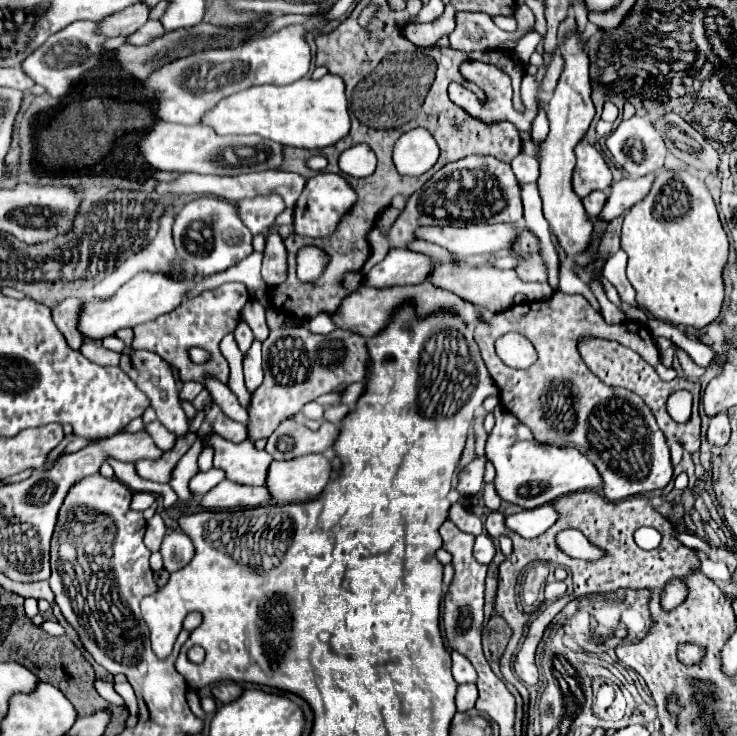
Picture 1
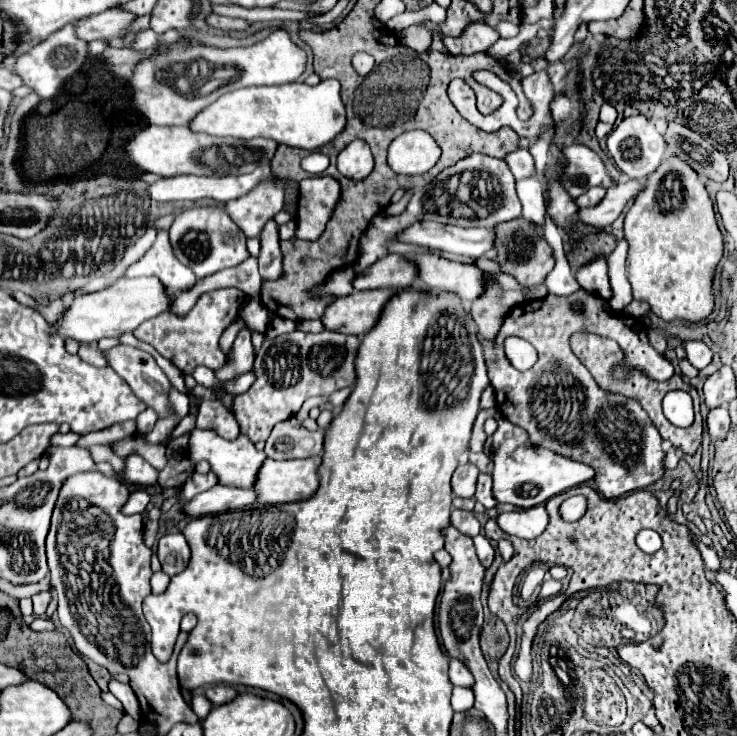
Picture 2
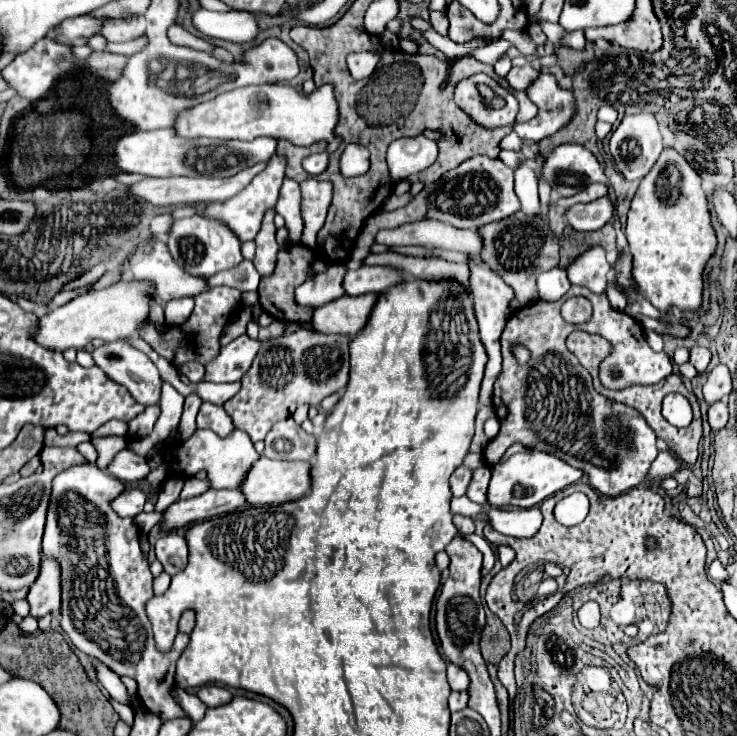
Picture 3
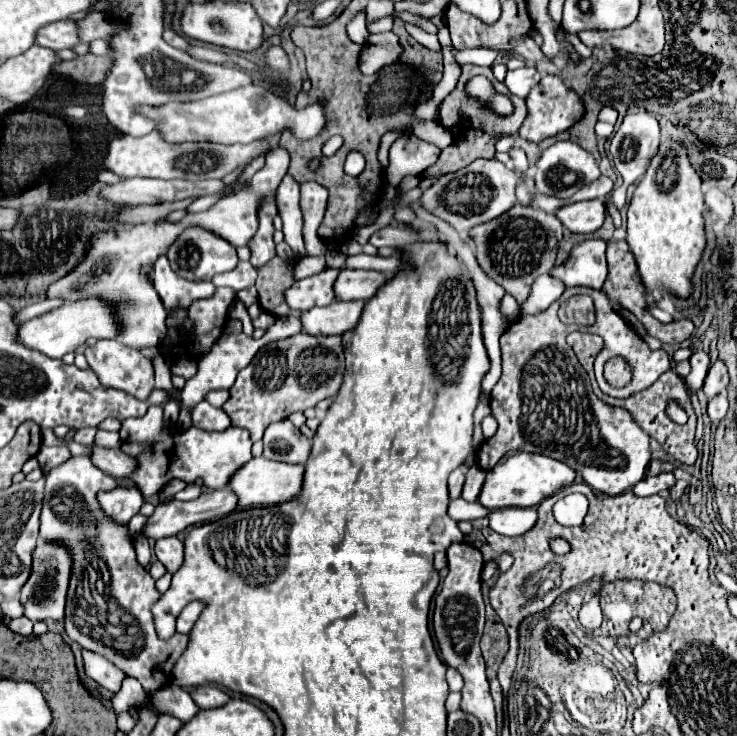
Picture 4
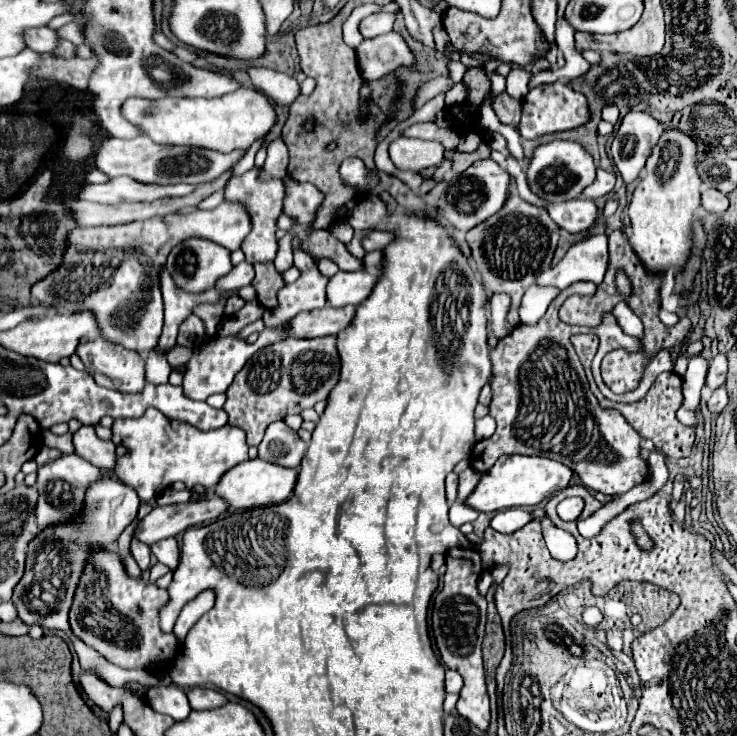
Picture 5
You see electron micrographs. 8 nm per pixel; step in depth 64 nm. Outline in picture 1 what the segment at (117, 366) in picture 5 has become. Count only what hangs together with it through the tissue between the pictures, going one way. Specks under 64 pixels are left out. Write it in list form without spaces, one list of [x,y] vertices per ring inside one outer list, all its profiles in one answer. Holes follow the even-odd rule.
[[[126,348],[120,352],[120,368],[132,378],[132,382],[148,396],[150,406],[156,410],[158,420],[176,436],[182,436],[184,432],[188,432],[188,424],[186,424],[186,414],[180,408],[178,402],[178,388],[176,382],[172,378],[172,370],[170,364],[166,360],[162,360],[160,356],[156,356],[156,352],[150,350],[132,350]]]

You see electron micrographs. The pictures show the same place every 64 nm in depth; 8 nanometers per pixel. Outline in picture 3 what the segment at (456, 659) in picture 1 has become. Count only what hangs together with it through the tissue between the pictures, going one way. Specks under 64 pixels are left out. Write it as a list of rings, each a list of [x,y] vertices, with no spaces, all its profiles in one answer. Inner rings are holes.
[[[448,664],[448,684],[452,690],[466,690],[468,682],[468,674],[460,666]]]

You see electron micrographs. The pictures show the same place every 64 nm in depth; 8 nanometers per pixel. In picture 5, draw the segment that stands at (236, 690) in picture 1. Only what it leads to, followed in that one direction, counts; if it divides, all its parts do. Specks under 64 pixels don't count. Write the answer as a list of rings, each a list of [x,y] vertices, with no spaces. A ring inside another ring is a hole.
[[[190,688],[186,694],[188,694],[192,710],[214,710],[228,702],[224,698],[224,694],[212,690],[212,688]]]

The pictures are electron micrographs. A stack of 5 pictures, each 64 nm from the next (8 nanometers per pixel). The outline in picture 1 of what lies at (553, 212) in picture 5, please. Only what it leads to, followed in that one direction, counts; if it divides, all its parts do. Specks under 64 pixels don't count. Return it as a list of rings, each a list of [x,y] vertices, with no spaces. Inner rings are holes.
[[[648,174],[648,176],[642,176],[642,178],[622,178],[620,182],[614,182],[610,196],[608,196],[604,208],[600,210],[600,214],[596,216],[596,220],[612,222],[622,212],[632,208],[638,200],[642,200],[648,194],[654,176],[656,174]]]

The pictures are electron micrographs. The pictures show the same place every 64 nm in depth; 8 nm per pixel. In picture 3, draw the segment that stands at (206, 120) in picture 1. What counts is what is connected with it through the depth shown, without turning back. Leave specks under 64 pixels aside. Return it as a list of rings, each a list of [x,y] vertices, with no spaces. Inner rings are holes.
[[[264,84],[236,88],[216,98],[196,104],[178,112],[174,130],[184,138],[218,138],[218,140],[254,140],[258,136],[286,138],[296,146],[310,146],[320,140],[330,140],[334,136],[334,126],[338,120],[338,106],[334,100],[332,86],[322,86],[314,90],[308,98],[296,92],[292,86]]]

